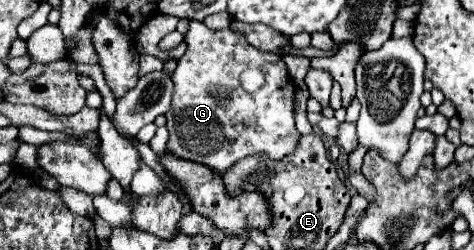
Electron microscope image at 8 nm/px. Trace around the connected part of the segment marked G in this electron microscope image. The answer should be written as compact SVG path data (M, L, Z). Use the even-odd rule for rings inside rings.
M188 21L188 33L186 33L188 49L180 57L178 67L174 71L174 95L172 95L172 107L166 113L166 127L170 131L168 139L168 149L190 161L204 163L220 173L230 169L236 161L248 157L248 155L258 155L266 153L270 159L282 159L298 147L298 129L294 125L294 93L296 85L288 77L286 63L282 61L280 55L272 53L262 53L260 49L254 49L242 35L222 29L222 31L212 31L200 21ZM256 67L264 73L266 83L262 89L248 93L240 85L240 73L244 69Z

